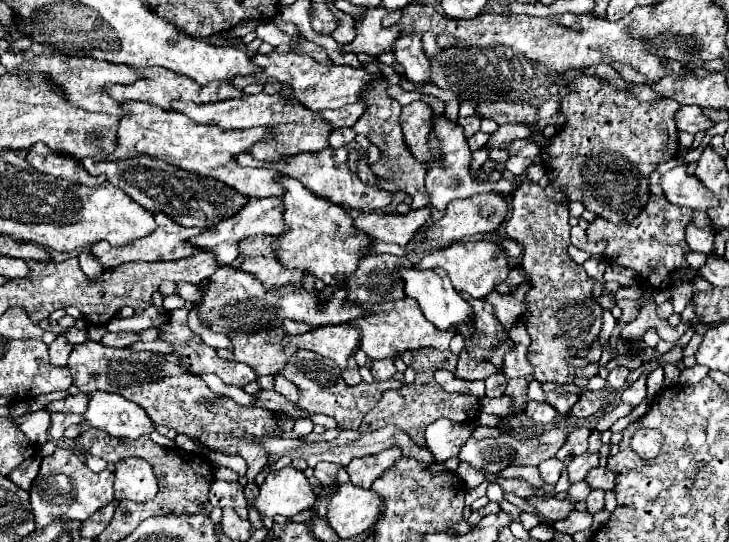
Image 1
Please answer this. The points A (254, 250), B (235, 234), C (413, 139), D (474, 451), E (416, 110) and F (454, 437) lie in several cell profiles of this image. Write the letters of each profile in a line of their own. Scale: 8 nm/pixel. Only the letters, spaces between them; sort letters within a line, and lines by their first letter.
A
B
C E
D
F

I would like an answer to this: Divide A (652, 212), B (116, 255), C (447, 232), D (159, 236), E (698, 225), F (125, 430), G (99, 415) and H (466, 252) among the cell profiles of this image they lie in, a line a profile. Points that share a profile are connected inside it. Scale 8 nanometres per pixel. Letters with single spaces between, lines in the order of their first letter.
A
B D
C
E
F G
H

